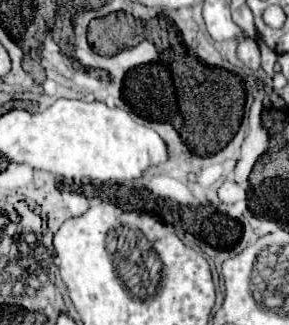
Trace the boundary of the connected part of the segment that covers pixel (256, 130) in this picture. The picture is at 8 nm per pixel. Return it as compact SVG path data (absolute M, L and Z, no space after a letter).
M259 83L259 95L253 101L251 107L251 117L249 117L249 129L247 129L247 137L241 145L241 151L237 155L239 163L233 171L233 179L237 183L247 183L247 177L255 165L255 161L259 159L261 153L267 151L269 147L269 133L263 129L261 125L261 109L263 109L263 83Z

